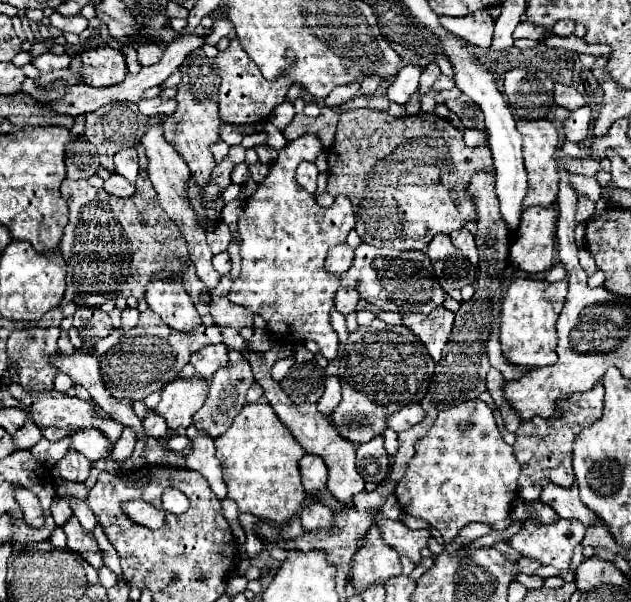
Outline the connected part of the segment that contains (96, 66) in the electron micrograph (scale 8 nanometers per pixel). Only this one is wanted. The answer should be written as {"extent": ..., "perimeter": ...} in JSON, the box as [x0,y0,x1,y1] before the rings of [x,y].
{"extent":[79,45,127,87],"perimeter":[[[101,45],[95,49],[81,51],[79,59],[83,65],[83,79],[87,85],[109,87],[121,83],[127,75],[125,57],[113,47]]]}

